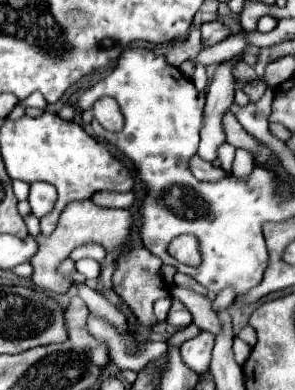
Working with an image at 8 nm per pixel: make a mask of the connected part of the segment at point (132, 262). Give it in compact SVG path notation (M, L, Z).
M145 246L127 248L117 258L117 270L115 270L115 276L113 276L113 290L125 300L125 304L133 310L133 314L137 316L137 320L141 324L145 324L145 326L157 324L155 314L153 314L155 300L171 296L169 284L157 274L159 268L161 268L161 260L157 256L153 256Z

